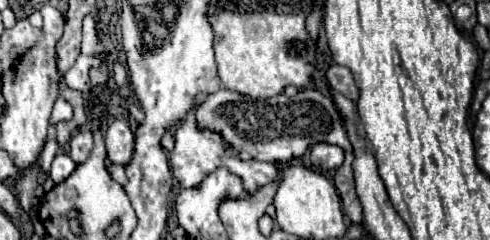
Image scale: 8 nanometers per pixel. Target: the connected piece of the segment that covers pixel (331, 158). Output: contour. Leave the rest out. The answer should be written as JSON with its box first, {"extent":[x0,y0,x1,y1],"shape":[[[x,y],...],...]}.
{"extent":[311,144,345,170],"shape":[[[315,144],[311,148],[311,162],[315,168],[319,170],[333,170],[333,168],[339,168],[345,160],[345,152],[333,144]]]}

